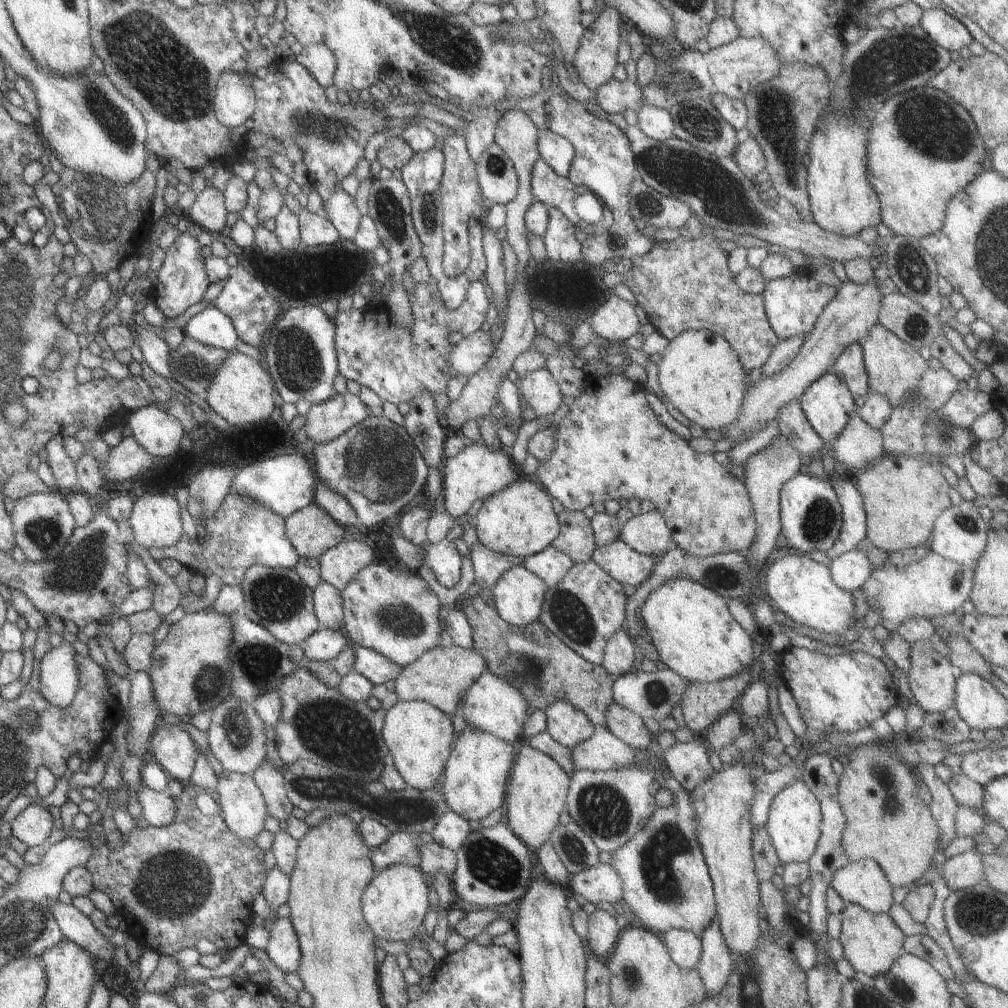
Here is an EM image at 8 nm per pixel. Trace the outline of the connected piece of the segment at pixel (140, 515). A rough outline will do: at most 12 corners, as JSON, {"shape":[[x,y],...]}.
{"shape":[[140,493],[127,520],[147,550],[183,534],[170,495]]}

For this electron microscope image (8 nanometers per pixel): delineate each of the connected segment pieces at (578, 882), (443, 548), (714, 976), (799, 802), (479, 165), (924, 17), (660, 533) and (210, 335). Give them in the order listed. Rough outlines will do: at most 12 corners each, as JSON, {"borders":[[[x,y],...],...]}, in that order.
{"borders":[[[608,863],[571,873],[566,888],[587,902],[622,900],[622,884]],[[445,538],[426,548],[422,566],[429,566],[441,586],[459,580],[461,555]],[[715,918],[701,931],[694,971],[707,995],[717,994],[732,967],[732,954]],[[801,779],[775,793],[764,829],[780,865],[806,862],[819,801]],[[494,142],[475,163],[479,194],[506,205],[517,192],[512,162]],[[939,9],[918,25],[946,51],[972,39],[962,21]],[[657,511],[633,515],[618,538],[656,559],[673,546]],[[213,305],[181,329],[194,341],[233,351],[231,319]]]}

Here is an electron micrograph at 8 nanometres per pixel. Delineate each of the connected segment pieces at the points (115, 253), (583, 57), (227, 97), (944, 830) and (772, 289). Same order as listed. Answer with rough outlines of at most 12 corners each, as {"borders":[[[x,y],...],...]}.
{"borders":[[[65,167],[50,188],[78,253],[104,276],[154,224],[155,173],[125,187]],[[605,6],[571,64],[594,91],[612,77],[626,24]],[[225,71],[214,89],[214,115],[228,129],[254,111],[250,76]],[[933,765],[916,771],[931,793],[928,809],[945,847],[956,836],[958,806]],[[792,272],[768,280],[766,319],[780,340],[806,335],[836,295]]]}

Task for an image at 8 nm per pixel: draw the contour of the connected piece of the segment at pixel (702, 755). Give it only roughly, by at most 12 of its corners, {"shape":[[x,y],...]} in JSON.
{"shape":[[700,739],[662,750],[672,778],[692,791],[714,773]]}

